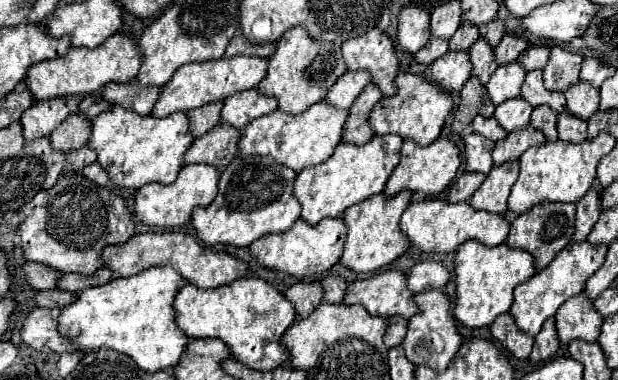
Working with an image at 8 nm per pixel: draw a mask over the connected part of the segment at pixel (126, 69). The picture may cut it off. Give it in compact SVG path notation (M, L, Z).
M112 35L108 37L108 41L104 41L104 45L96 49L70 47L64 57L46 59L32 65L32 69L28 69L26 83L36 101L68 97L68 95L92 95L108 83L134 81L138 75L140 63L142 63L142 49L138 47L138 43L132 37Z

